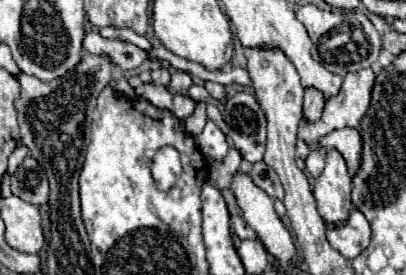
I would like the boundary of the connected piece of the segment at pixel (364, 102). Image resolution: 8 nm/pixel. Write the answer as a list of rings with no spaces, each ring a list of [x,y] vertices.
[[[371,68],[367,70],[359,70],[359,72],[349,72],[345,78],[343,78],[343,84],[341,84],[341,90],[331,96],[327,100],[327,106],[323,110],[323,116],[321,120],[317,122],[309,122],[309,120],[301,120],[299,124],[299,130],[297,130],[297,138],[301,138],[305,144],[309,146],[315,146],[319,142],[319,138],[331,134],[333,130],[337,128],[357,128],[361,118],[365,116],[365,110],[369,108],[369,90],[373,88],[373,78],[375,78],[375,72]]]

